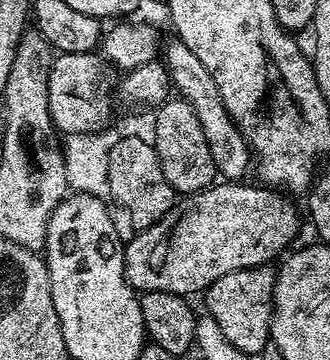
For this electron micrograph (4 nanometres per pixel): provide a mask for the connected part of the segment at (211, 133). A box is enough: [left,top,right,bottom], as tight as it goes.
[163,38,253,181]

